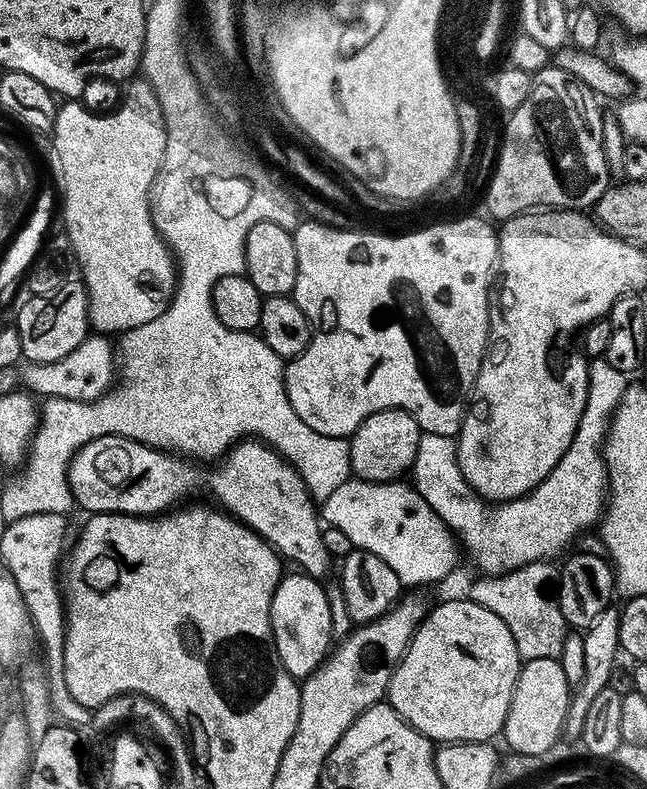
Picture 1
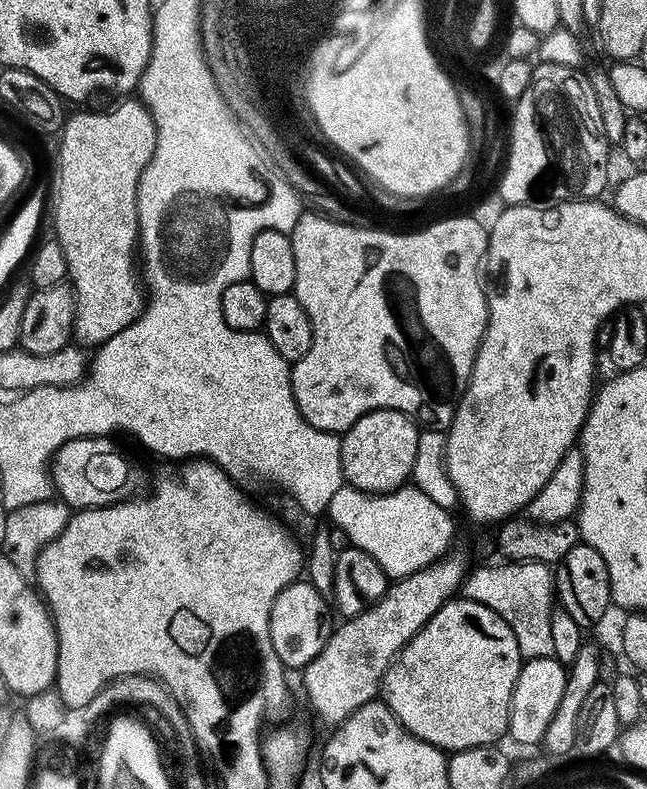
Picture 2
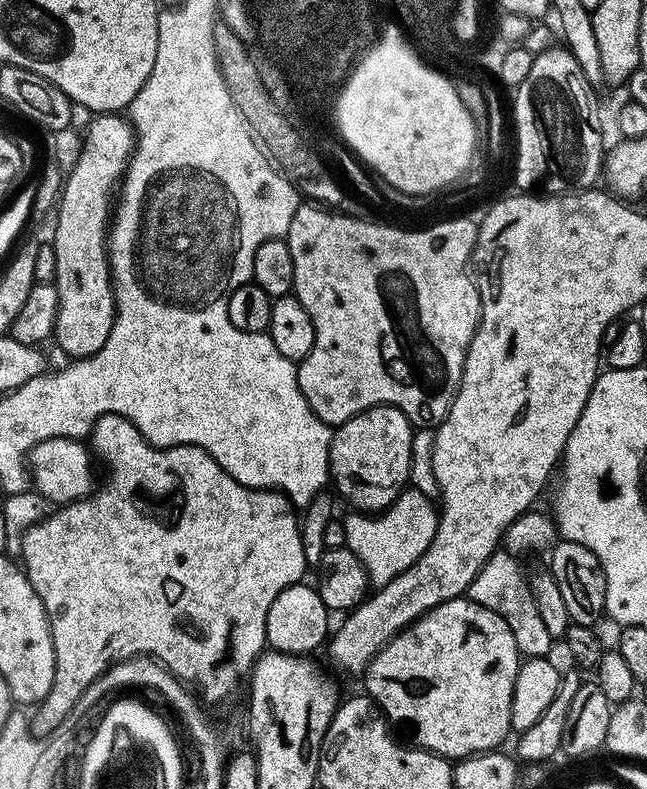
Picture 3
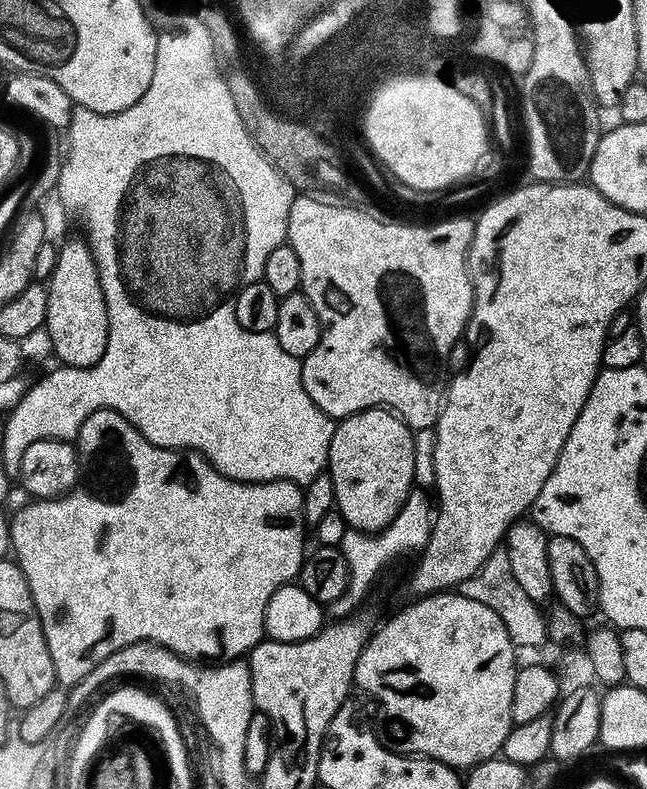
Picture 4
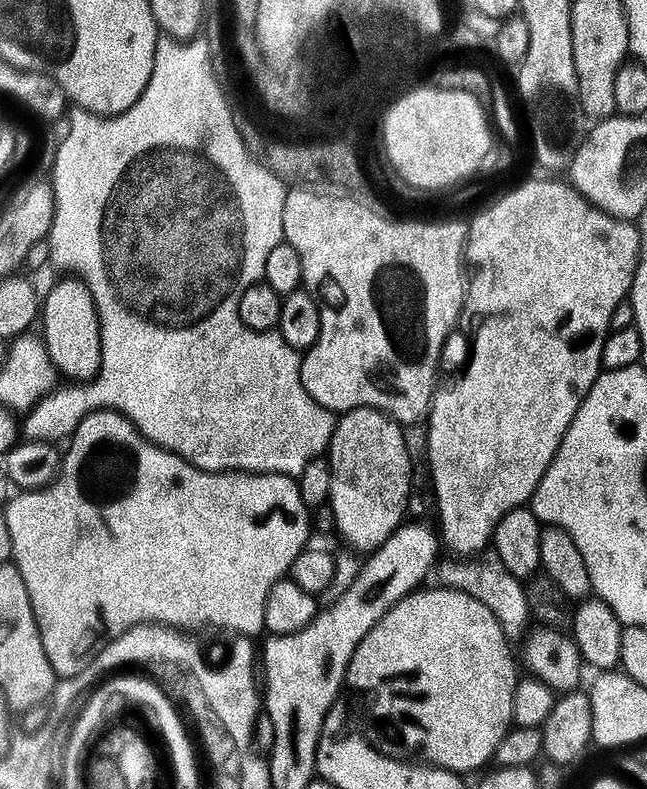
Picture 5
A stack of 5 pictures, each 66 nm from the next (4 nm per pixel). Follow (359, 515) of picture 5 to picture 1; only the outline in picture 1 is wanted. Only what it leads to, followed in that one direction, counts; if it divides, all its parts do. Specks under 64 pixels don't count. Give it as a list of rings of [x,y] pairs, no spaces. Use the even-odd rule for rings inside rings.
[[[387,408],[381,412],[370,414],[358,426],[358,430],[352,433],[348,440],[348,450],[350,452],[351,475],[361,480],[387,481],[389,478],[400,478],[400,476],[411,469],[415,461],[415,454],[418,450],[419,438],[421,435],[418,422],[406,410],[401,408]]]

